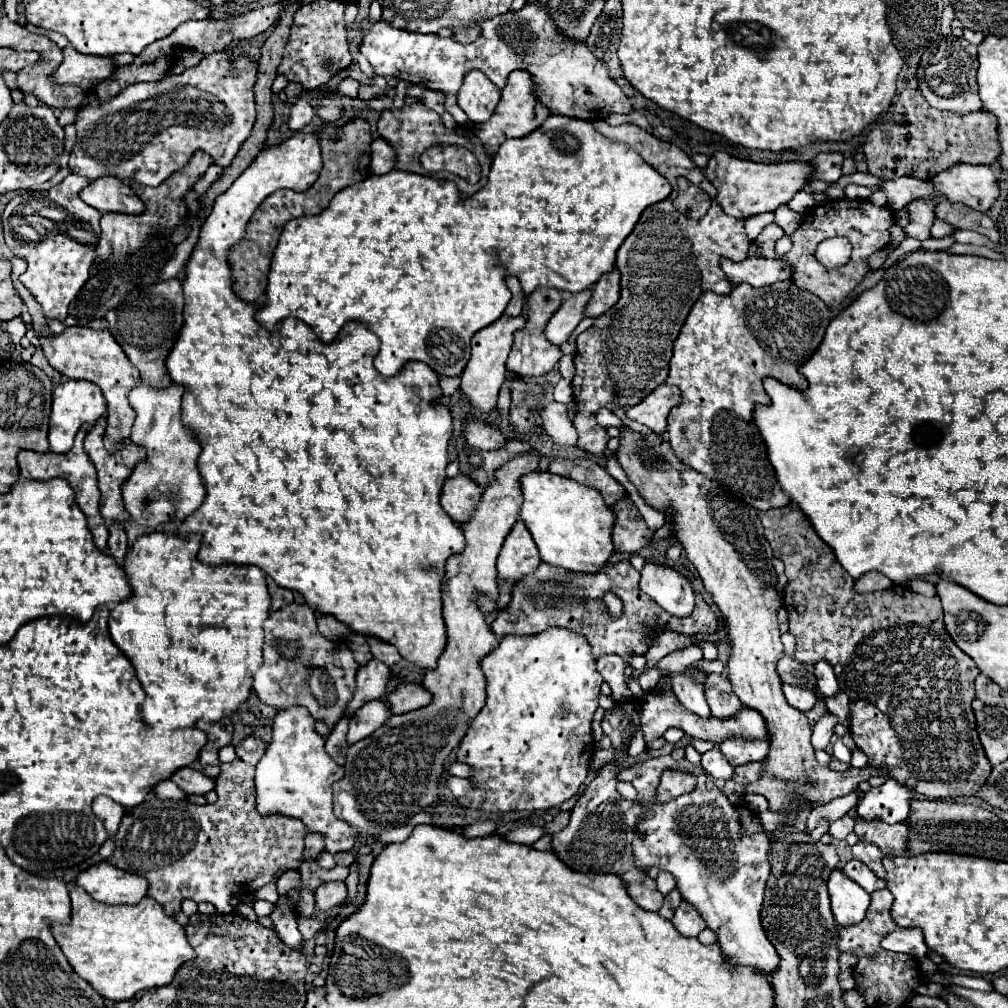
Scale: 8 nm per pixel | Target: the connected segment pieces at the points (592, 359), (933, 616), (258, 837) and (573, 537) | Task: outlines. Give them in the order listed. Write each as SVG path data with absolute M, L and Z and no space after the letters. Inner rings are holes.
M600 119L594 121L594 129L612 141L632 147L672 186L671 194L664 201L644 209L634 231L618 249L616 267L622 271L618 303L606 315L596 317L590 331L584 331L576 339L576 377L572 381L576 417L572 423L578 431L578 447L594 455L602 455L608 433L604 427L596 425L596 411L600 407L614 409L616 405L624 409L632 407L666 381L674 339L678 337L696 299L706 291L726 295L732 289L732 283L720 269L720 257L728 257L732 261L746 259L750 239L746 237L744 221L728 217L718 203L712 203L702 219L688 219L676 211L672 201L678 194L677 179L680 175L708 191L712 199L716 195L714 185L680 147L662 141L632 123L612 127Z
M786 505L760 511L758 517L774 557L786 565L788 585L784 589L784 607L790 615L788 631L796 637L794 659L804 665L828 661L834 667L840 689L850 697L850 733L858 749L868 755L870 765L886 765L890 777L912 787L926 799L976 795L976 789L992 769L980 745L970 707L974 701L974 679L980 669L948 637L938 595L924 597L908 585L892 585L880 593L858 595L852 589L854 579L838 563L834 551L816 535L798 507Z
M246 737L236 745L236 759L232 763L220 763L220 775L216 781L218 801L212 805L194 805L190 801L156 801L156 807L146 807L146 803L124 813L120 829L116 833L116 849L108 857L110 865L116 865L124 871L146 875L146 859L156 859L162 869L162 877L158 883L150 881L148 897L158 901L168 915L180 911L182 899L192 899L196 903L208 901L218 913L230 913L230 899L246 893L254 893L260 887L268 885L276 873L284 873L288 869L298 869L304 853L304 835L306 825L296 817L270 815L262 817L256 811L254 797L254 771L260 757L266 751L266 743L256 737Z
M534 471L520 479L520 491L524 497L520 519L530 531L544 563L576 573L596 573L602 569L614 553L612 527L616 515L610 507L606 507L596 489L548 471Z

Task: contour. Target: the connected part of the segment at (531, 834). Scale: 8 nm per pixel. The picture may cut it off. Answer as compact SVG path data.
M518 827L518 829L510 831L510 833L506 833L506 839L508 839L508 841L514 841L514 843L532 845L532 843L536 843L542 835L544 835L544 829L542 829L542 827Z

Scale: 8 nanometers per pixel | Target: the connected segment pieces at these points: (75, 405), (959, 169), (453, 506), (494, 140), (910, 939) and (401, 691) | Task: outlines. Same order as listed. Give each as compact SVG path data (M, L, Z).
M66 381L66 383L56 385L52 393L52 415L50 415L50 431L48 431L50 449L54 453L70 451L76 431L84 423L88 425L96 423L96 419L100 419L104 413L106 413L106 401L98 385L94 385L92 381Z
M958 163L932 179L944 199L988 211L998 197L998 171L992 165Z
M462 473L454 479L446 479L442 493L440 493L440 503L444 511L456 523L470 521L480 499L482 499L482 491L478 491L478 485Z
M516 69L510 73L506 87L502 89L502 99L494 111L494 115L478 127L478 137L484 143L484 149L488 149L490 155L498 151L498 147L512 137L526 137L534 129L538 129L546 119L550 117L550 109L546 109L534 93L534 81L526 69Z
M896 929L882 939L882 947L896 953L906 953L910 957L924 957L926 943L920 929Z
M400 683L388 695L389 707L394 715L426 707L430 701L432 701L430 691L424 689L420 683Z

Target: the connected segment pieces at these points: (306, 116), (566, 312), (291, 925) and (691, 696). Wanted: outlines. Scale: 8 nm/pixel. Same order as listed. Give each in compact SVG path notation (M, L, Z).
M300 97L296 103L294 103L294 107L292 107L292 111L290 111L290 121L288 121L288 125L290 125L290 129L302 129L304 125L308 125L310 121L312 121L312 117L314 117L314 107L304 99L304 97Z
M582 291L582 293L568 295L562 301L560 309L550 317L550 321L544 329L544 335L552 345L562 345L570 337L570 333L576 329L576 325L584 319L582 311L584 311L584 305L588 303L588 299L590 299L590 291Z
M276 907L276 911L270 915L270 919L274 921L274 927L276 927L282 943L288 949L302 951L302 935L296 925L296 911L288 909L288 907Z
M674 675L674 683L672 683L672 691L676 695L676 699L692 713L696 713L698 717L710 717L710 707L704 695L704 689L700 685L696 685L690 677L686 675Z

